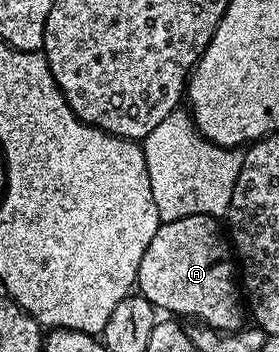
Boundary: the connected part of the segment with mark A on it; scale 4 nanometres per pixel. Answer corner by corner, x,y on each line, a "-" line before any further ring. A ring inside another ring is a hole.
187,215
187,219
175,219
162,223
155,231
143,263
139,263
136,288
158,311
176,315
178,318
194,317
194,322
223,333
236,333
247,321
247,305
239,284
239,265
231,248
231,242
222,222
207,215

